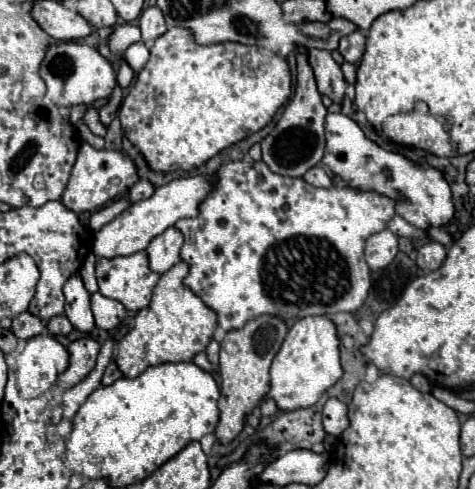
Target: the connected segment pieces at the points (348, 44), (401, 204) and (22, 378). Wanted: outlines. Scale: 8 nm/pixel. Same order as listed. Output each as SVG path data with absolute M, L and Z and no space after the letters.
M356 30L356 32L352 32L352 34L348 34L348 36L344 36L340 40L338 52L344 56L346 62L356 64L362 58L362 54L364 54L364 44L366 44L364 32L362 30Z
M340 112L326 116L326 152L322 162L334 176L346 180L352 188L374 190L378 194L394 198L396 212L416 228L426 230L432 226L446 226L454 216L450 186L446 184L440 170L432 166L418 166L402 154L380 148L364 136L352 118Z
M48 334L30 338L16 358L18 394L24 400L44 398L66 368L68 352L56 338Z

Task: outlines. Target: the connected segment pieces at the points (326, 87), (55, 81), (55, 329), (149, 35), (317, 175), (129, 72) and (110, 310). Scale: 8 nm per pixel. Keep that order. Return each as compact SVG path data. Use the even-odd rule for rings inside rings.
M310 48L308 50L308 64L314 70L318 92L326 94L332 100L342 100L344 98L344 90L346 90L348 84L346 84L346 80L342 76L340 66L330 56L330 52Z
M56 42L46 48L46 56L38 70L46 82L46 98L58 106L92 104L100 98L108 98L116 86L116 72L110 60L102 58L96 48L82 42Z
M60 314L60 316L54 316L48 324L46 324L46 330L48 330L48 334L52 334L52 336L60 336L60 334L70 334L72 332L72 324L68 322L68 318L64 316L64 314Z
M148 6L146 10L142 10L142 14L138 18L138 26L142 32L142 42L146 46L150 46L158 36L162 36L166 32L164 16L158 6Z
M320 166L310 168L304 176L302 176L308 184L312 186L320 186L320 188L330 188L332 186L332 176L328 172L324 172Z
M122 62L122 66L120 66L120 70L118 70L118 84L122 86L122 88L128 88L130 86L130 82L134 79L134 70L126 64L126 62Z
M100 292L90 296L90 304L96 327L102 330L114 330L127 316L127 311L120 302L106 298Z

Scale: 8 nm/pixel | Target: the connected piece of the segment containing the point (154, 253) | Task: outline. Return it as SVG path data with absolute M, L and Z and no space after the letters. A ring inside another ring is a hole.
M168 228L162 234L158 234L150 246L146 248L148 258L150 258L150 268L158 274L168 272L172 266L176 266L182 258L180 258L180 248L182 248L182 232L178 232L178 228Z

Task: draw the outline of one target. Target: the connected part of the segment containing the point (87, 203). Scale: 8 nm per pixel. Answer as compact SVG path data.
M82 142L76 164L72 168L72 176L62 194L62 202L66 208L78 214L94 212L102 208L106 202L110 202L114 196L126 192L136 182L138 182L136 166L128 156L122 156L122 152L116 152L116 150L96 150L88 142Z

